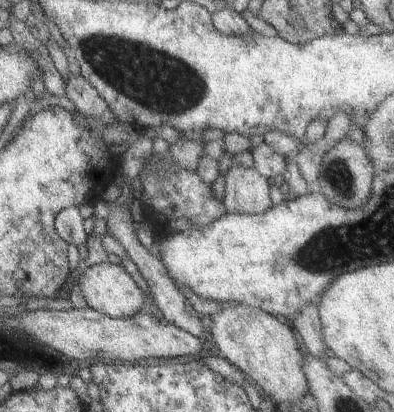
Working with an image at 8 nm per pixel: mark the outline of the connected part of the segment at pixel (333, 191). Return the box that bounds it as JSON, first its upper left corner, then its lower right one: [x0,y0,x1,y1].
[314,138,377,210]

